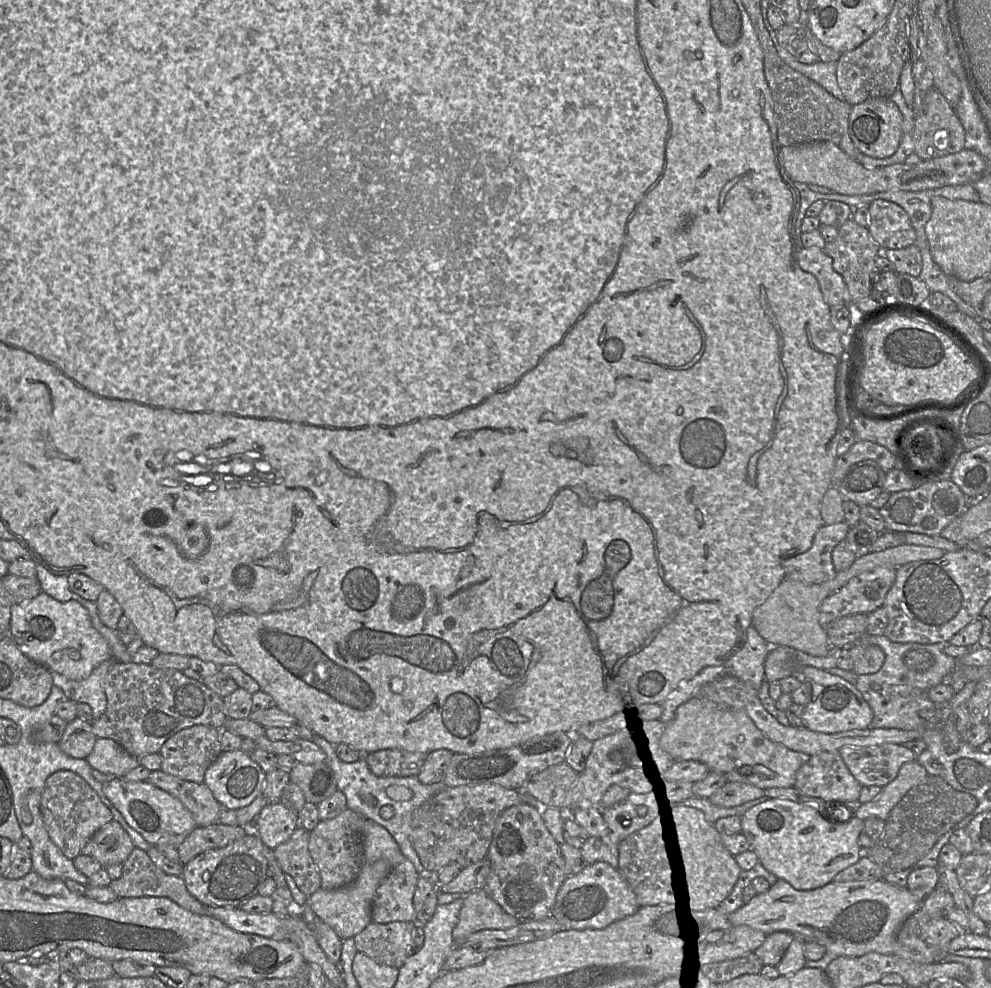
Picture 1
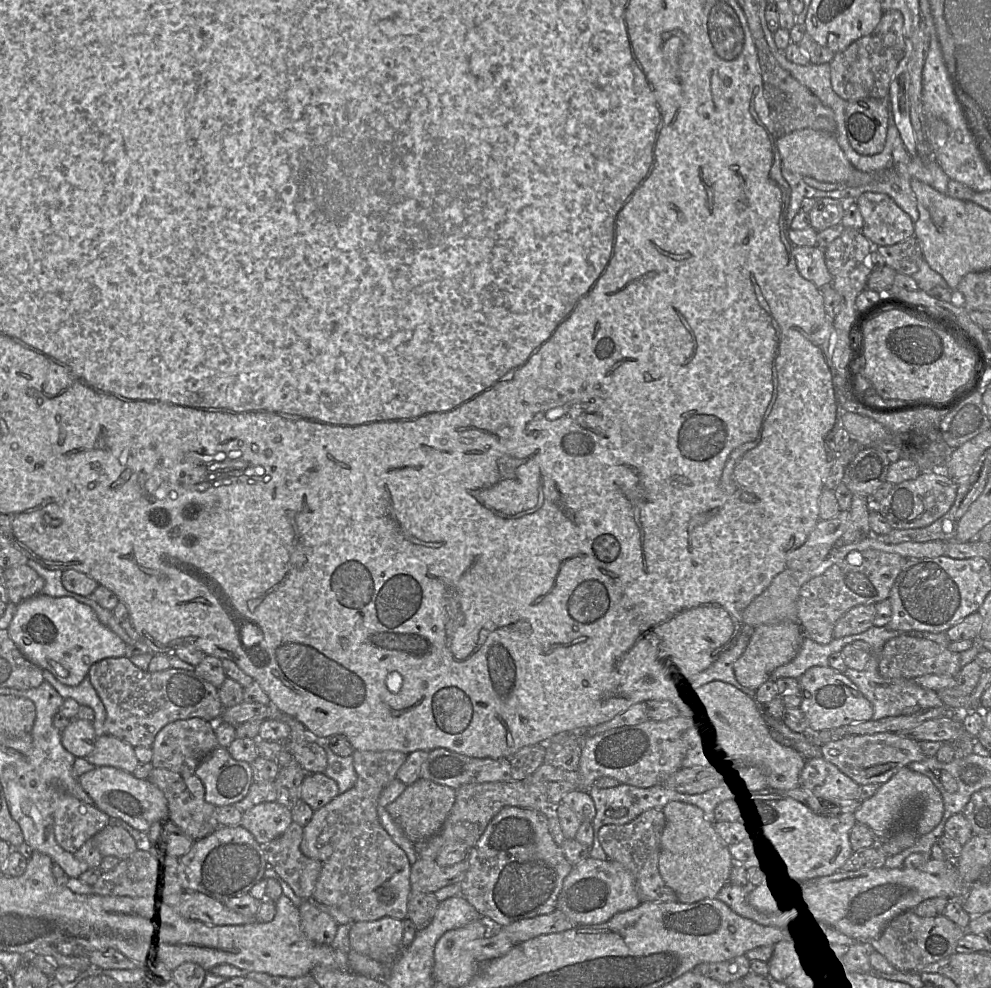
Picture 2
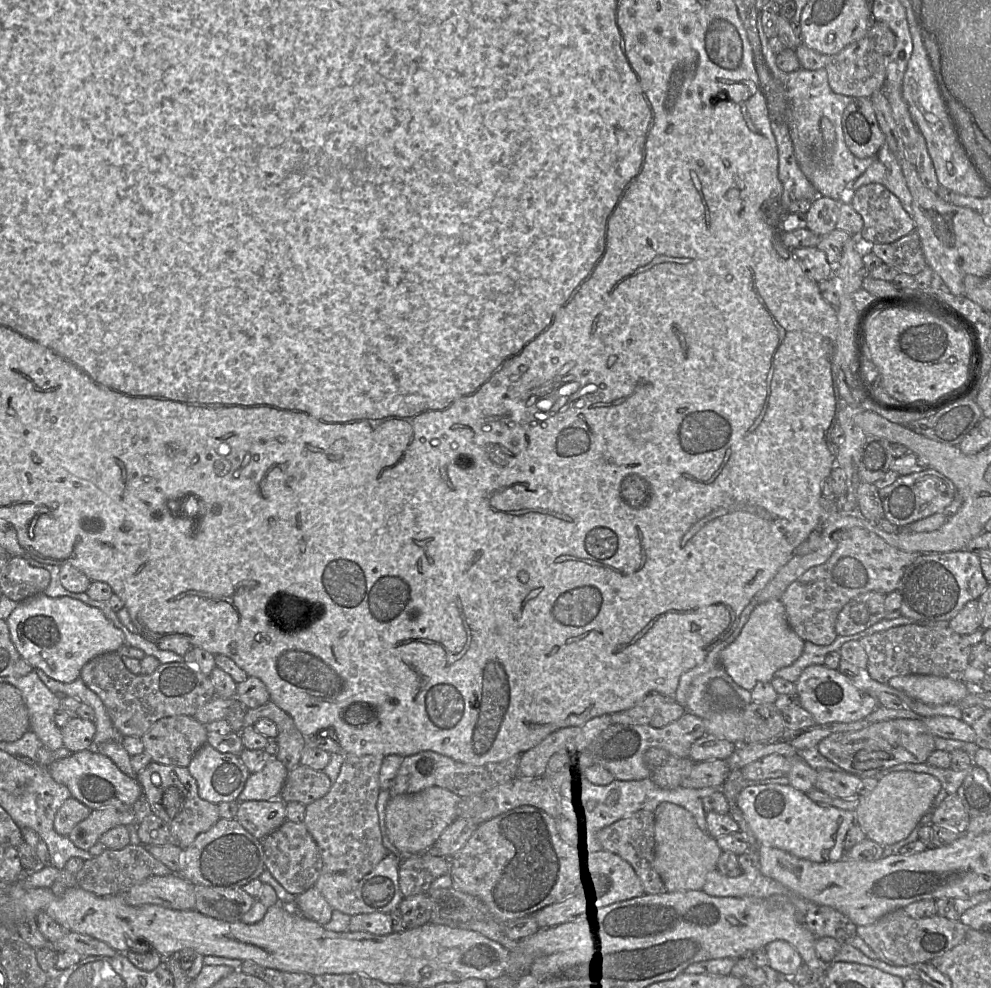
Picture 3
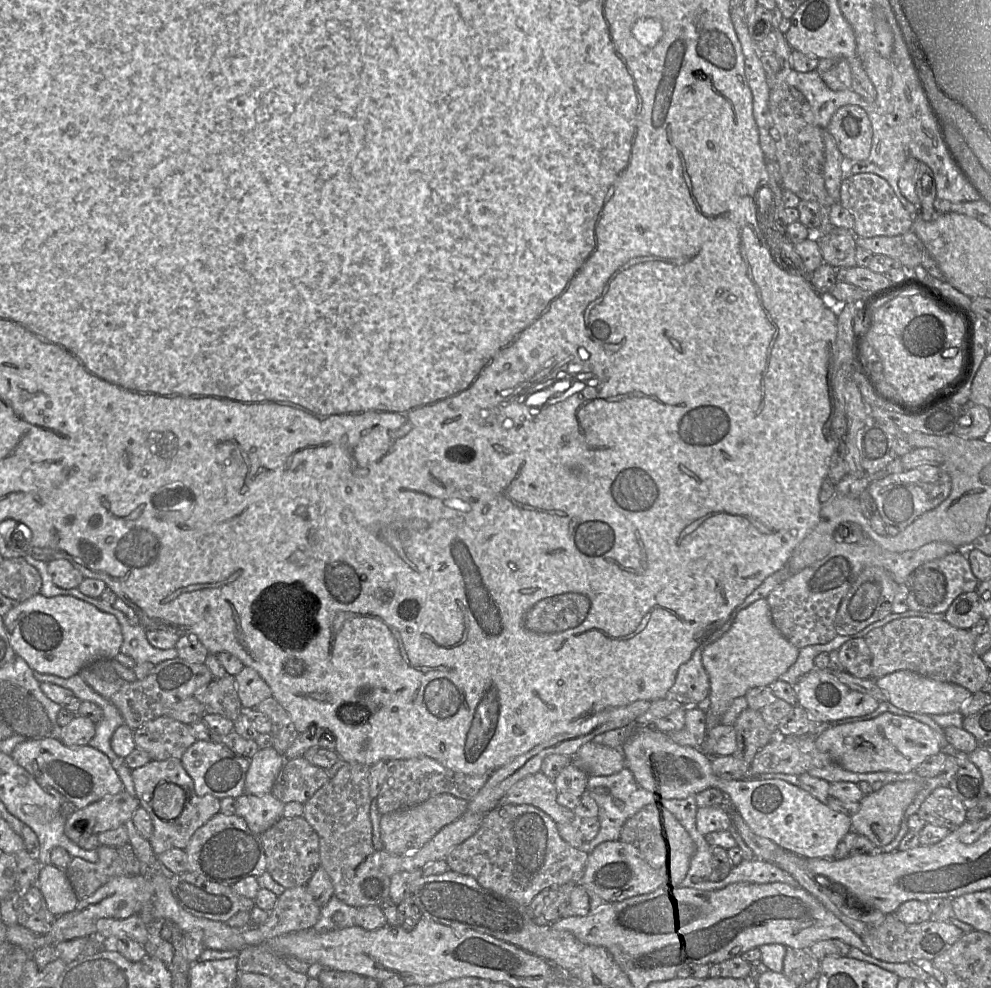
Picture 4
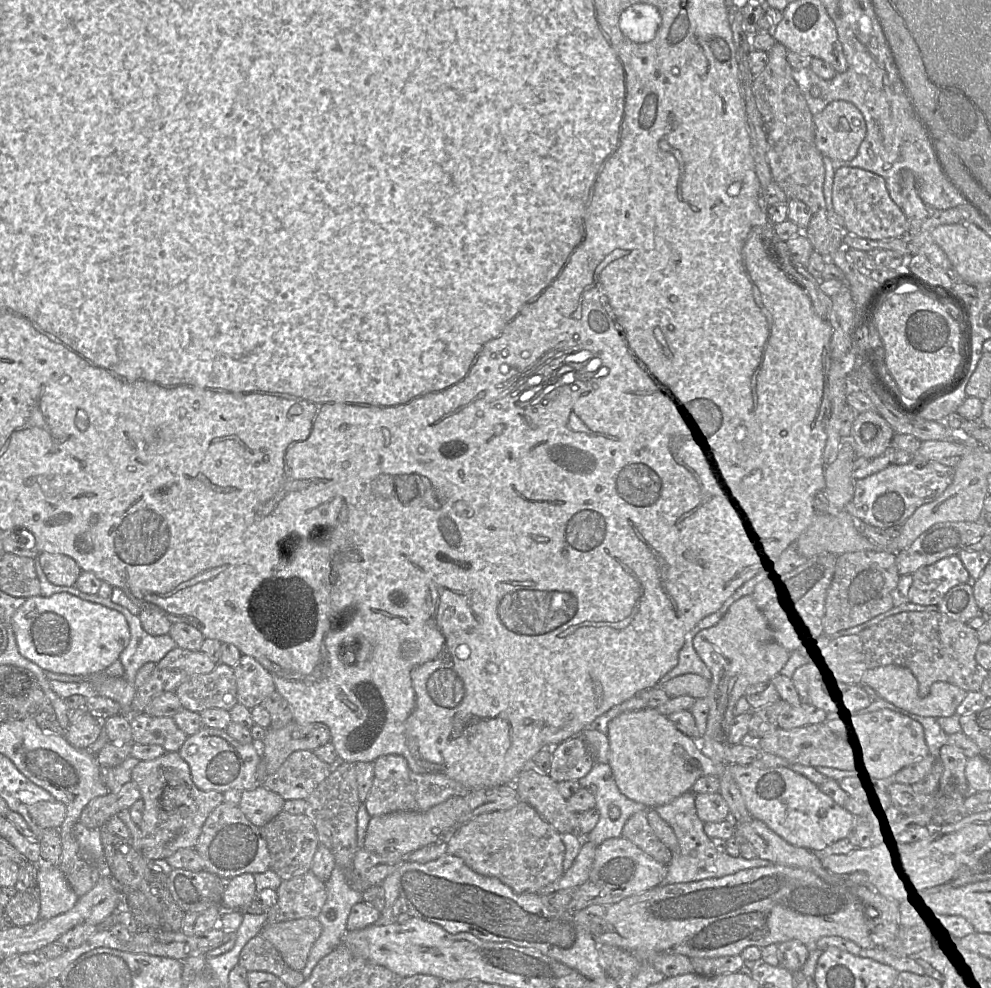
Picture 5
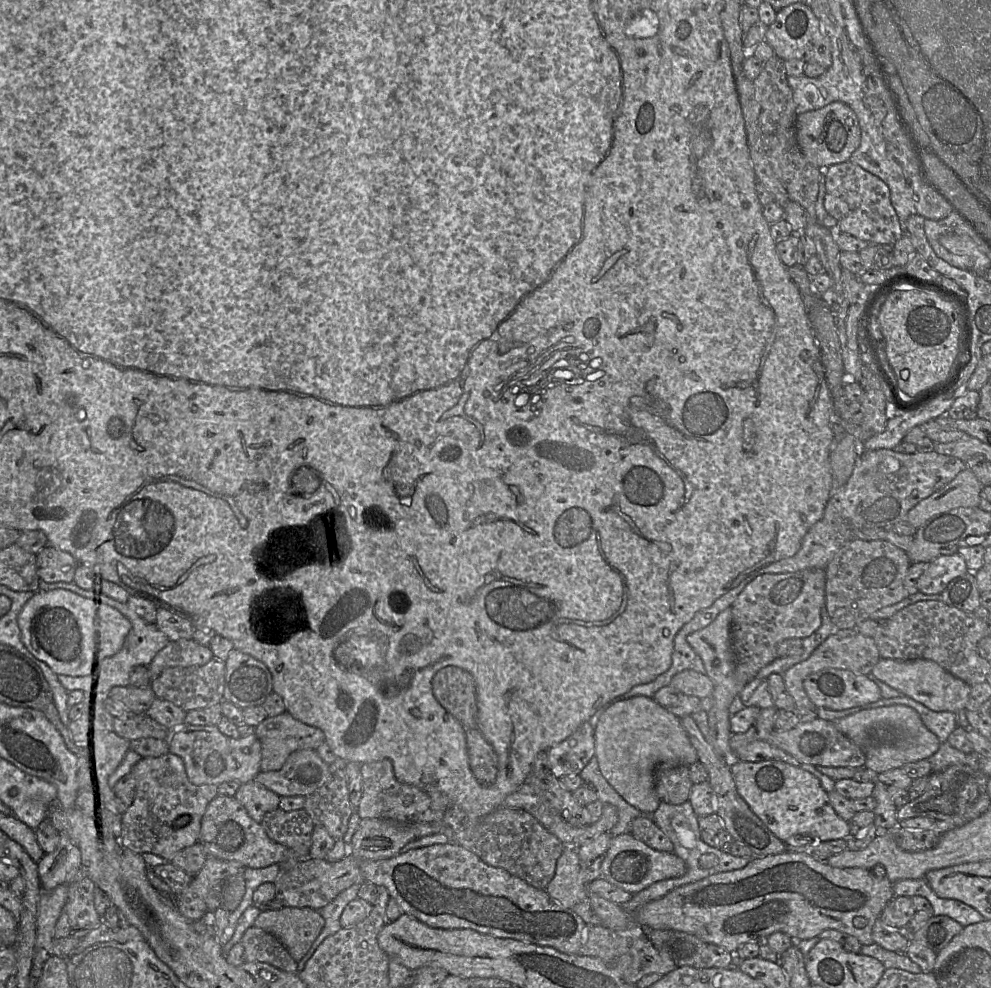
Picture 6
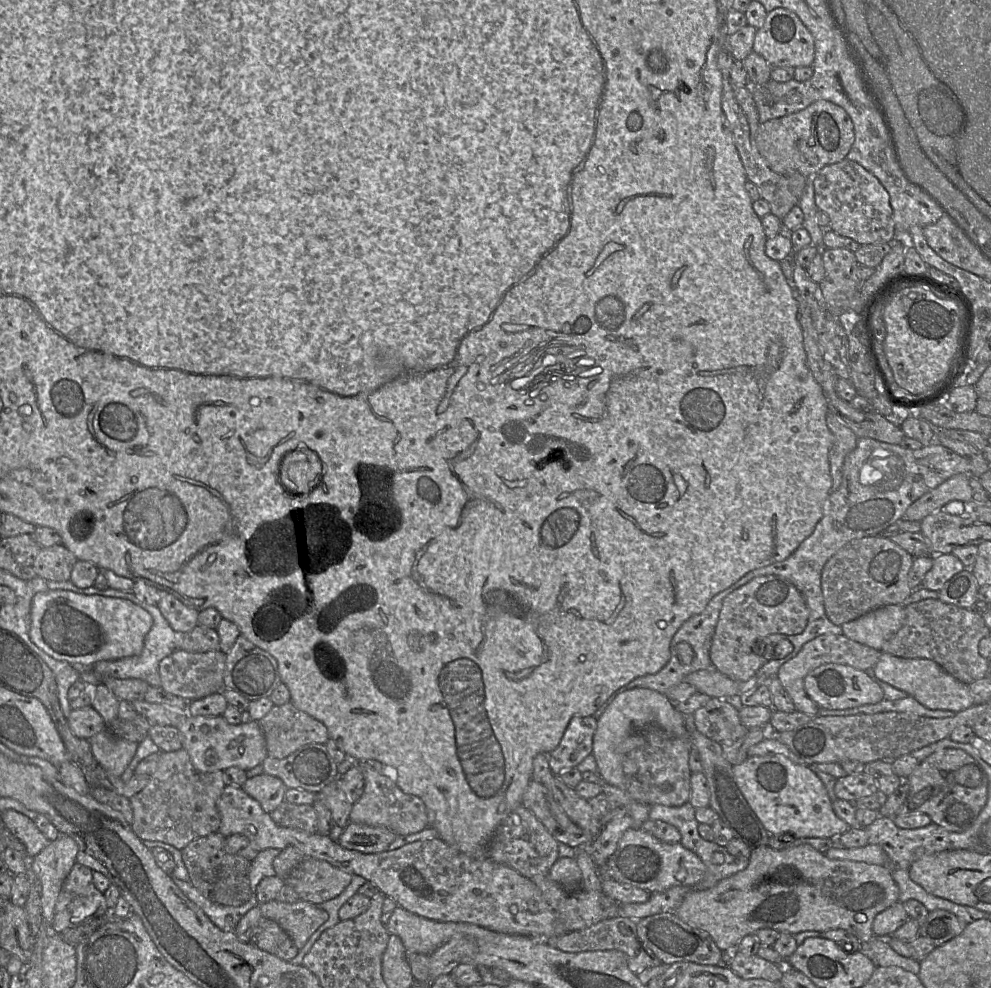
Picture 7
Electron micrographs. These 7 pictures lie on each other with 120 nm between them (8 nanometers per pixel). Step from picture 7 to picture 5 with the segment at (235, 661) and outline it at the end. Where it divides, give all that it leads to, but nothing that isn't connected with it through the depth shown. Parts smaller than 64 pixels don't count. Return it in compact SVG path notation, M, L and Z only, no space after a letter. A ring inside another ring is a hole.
M242 655L234 668L237 683L238 703L253 709L276 691L276 686L270 672L255 658Z

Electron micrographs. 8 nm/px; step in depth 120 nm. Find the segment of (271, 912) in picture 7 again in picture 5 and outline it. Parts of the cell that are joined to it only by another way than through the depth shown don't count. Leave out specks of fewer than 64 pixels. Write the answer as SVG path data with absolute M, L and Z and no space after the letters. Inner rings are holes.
M300 918L266 923L259 934L273 944L290 968L301 971L306 966L310 950L322 929L317 918Z

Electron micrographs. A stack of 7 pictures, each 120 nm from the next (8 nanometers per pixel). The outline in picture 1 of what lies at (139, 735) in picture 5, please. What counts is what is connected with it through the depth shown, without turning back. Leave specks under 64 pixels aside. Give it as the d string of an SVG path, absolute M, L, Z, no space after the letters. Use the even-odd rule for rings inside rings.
M194 725L172 735L161 747L161 770L180 779L203 783L205 773L222 753L220 731L206 725Z

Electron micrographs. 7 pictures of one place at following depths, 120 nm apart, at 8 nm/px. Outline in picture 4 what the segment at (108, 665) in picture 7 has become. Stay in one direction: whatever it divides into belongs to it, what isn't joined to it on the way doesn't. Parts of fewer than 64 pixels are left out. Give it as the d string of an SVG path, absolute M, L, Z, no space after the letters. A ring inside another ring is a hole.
M78 588L65 589L64 595L74 596L94 605L99 610L114 615L121 626L123 644L120 651L133 658L137 664L151 662L155 666L163 661L178 657L176 648L158 649L153 647L146 637L146 629L141 624L132 624L124 613L114 608L101 598L92 598L79 591Z

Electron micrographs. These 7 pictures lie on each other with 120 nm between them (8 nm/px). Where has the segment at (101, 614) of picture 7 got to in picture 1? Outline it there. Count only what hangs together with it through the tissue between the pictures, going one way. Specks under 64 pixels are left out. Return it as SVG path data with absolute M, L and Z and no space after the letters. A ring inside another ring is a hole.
M43 591L28 602L11 606L9 635L32 661L72 680L83 680L113 655L106 639L93 627L88 610L76 600L62 602Z

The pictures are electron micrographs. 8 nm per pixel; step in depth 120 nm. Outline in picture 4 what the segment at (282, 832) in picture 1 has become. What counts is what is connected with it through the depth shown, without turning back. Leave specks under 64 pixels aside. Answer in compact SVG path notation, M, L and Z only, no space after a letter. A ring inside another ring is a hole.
M272 793L259 796L243 794L237 798L237 809L235 814L242 817L253 832L262 834L283 817L284 807L285 804Z

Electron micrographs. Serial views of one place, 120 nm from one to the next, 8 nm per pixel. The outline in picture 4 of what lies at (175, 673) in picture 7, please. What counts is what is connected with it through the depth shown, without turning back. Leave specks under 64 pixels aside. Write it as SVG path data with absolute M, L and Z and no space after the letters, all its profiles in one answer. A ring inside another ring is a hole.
M233 675L213 679L208 685L198 689L193 697L204 705L207 714L219 714L234 722L245 711Z

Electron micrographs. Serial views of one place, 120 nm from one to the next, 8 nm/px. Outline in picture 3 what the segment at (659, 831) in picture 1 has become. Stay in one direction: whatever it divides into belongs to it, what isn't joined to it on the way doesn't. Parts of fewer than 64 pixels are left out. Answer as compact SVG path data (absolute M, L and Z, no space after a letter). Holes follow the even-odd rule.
M642 809L610 825L605 832L606 848L626 860L638 875L645 894L662 894L667 892L665 885L654 868L655 858L655 814Z

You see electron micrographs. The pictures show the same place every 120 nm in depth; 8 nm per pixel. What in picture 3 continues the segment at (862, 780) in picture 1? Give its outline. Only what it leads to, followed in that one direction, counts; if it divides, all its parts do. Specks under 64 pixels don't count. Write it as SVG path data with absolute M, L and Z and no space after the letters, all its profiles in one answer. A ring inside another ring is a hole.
M897 718L874 722L867 727L829 735L817 745L819 752L842 770L862 778L902 763L920 764L936 750L935 736L921 719Z

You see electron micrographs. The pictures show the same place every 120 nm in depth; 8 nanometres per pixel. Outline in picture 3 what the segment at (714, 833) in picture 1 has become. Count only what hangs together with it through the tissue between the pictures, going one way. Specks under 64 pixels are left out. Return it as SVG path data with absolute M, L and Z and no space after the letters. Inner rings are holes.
M671 802L659 804L655 814L654 868L667 892L702 890L709 872L717 869L722 853L716 839L702 831L691 812Z

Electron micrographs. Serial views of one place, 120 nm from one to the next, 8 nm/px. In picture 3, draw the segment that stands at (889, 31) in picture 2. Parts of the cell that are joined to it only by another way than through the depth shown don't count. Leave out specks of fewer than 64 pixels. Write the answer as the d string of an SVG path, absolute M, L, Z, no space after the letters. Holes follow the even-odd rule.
M873 22L868 32L858 41L848 45L828 58L825 66L828 83L834 93L851 97L871 97L880 91L886 80L886 62L896 44L896 36L884 23Z

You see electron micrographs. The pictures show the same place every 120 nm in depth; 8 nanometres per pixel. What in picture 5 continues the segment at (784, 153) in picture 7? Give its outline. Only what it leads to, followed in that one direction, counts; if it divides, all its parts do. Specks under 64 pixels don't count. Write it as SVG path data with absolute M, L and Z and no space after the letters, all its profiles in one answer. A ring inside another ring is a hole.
M837 100L830 103L817 115L815 124L815 144L823 156L839 161L853 160L867 134L867 125L861 111L851 102Z

